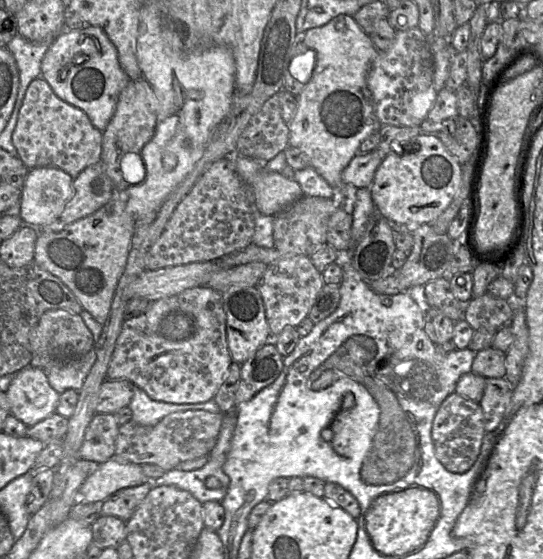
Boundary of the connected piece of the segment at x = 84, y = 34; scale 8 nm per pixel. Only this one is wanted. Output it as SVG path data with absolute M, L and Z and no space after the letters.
M94 25L59 33L42 59L41 77L58 98L82 110L101 132L112 119L118 97L130 81L120 66L115 45L102 28Z

